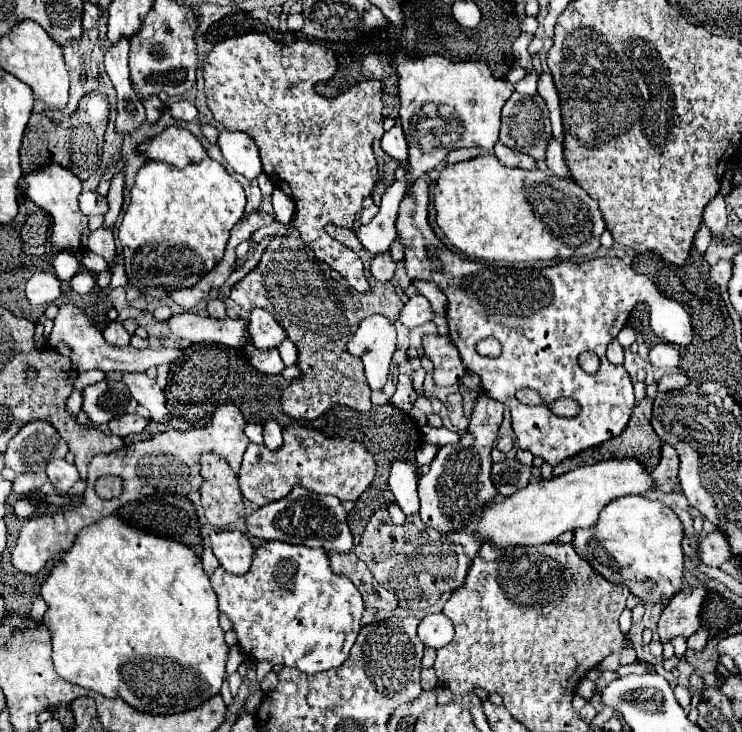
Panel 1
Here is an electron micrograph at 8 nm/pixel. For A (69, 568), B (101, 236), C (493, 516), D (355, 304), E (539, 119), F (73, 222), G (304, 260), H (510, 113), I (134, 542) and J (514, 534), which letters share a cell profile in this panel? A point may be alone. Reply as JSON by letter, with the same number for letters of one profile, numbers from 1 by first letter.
{"A":1,"B":2,"C":3,"D":4,"E":5,"F":6,"G":4,"H":5,"I":1,"J":3}

